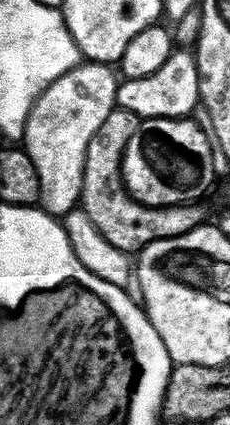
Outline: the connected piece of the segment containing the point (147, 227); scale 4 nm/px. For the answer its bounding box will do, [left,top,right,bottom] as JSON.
[81,109,204,253]

